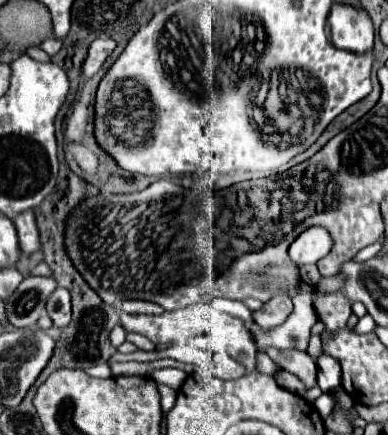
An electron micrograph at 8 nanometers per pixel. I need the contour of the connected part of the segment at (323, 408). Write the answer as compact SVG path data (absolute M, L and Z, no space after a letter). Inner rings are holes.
M323 392L323 394L315 400L315 408L317 408L317 412L321 418L327 418L327 416L331 414L333 406L335 406L335 400L333 400L333 396L327 394L327 392Z

